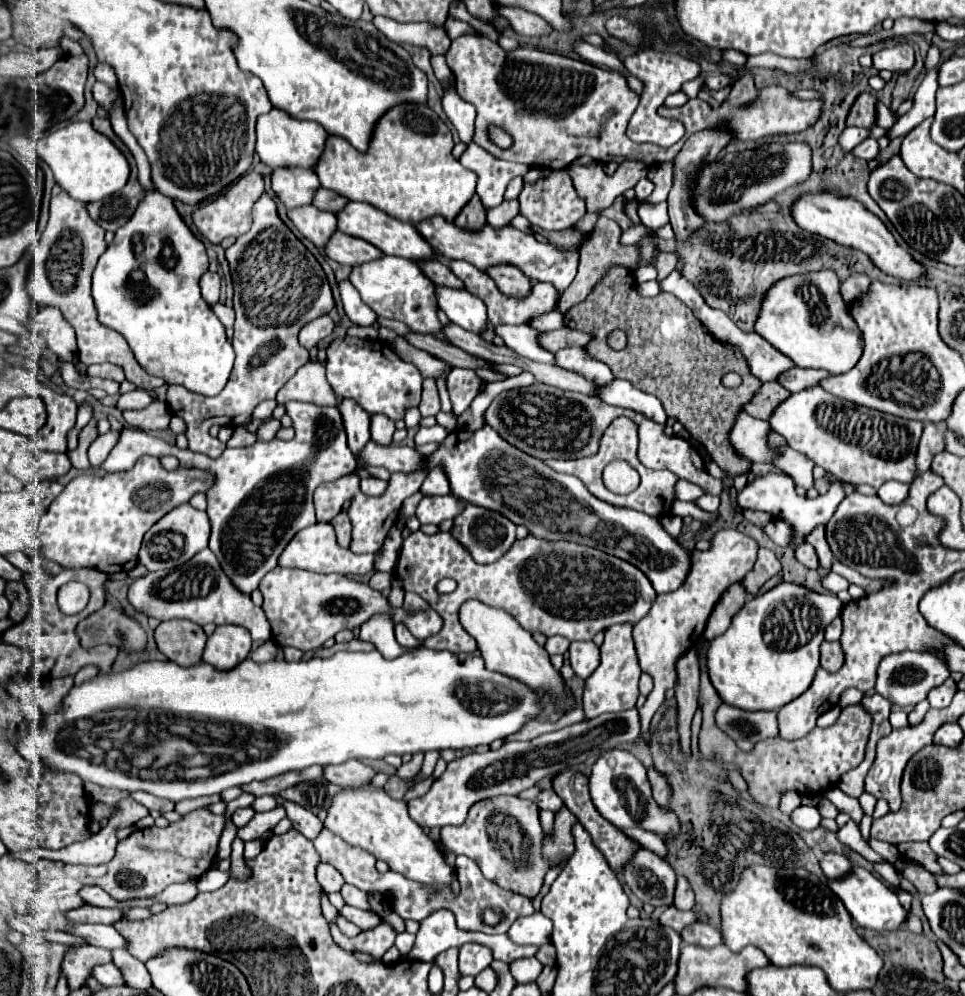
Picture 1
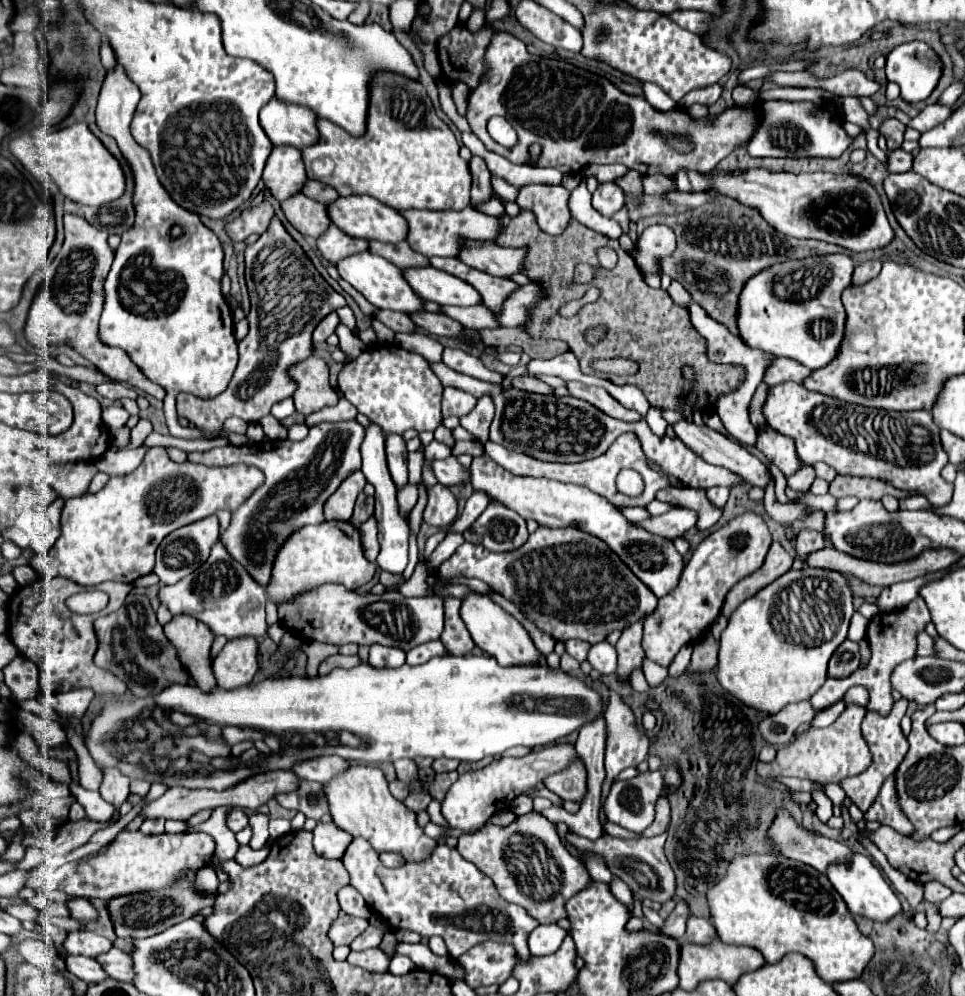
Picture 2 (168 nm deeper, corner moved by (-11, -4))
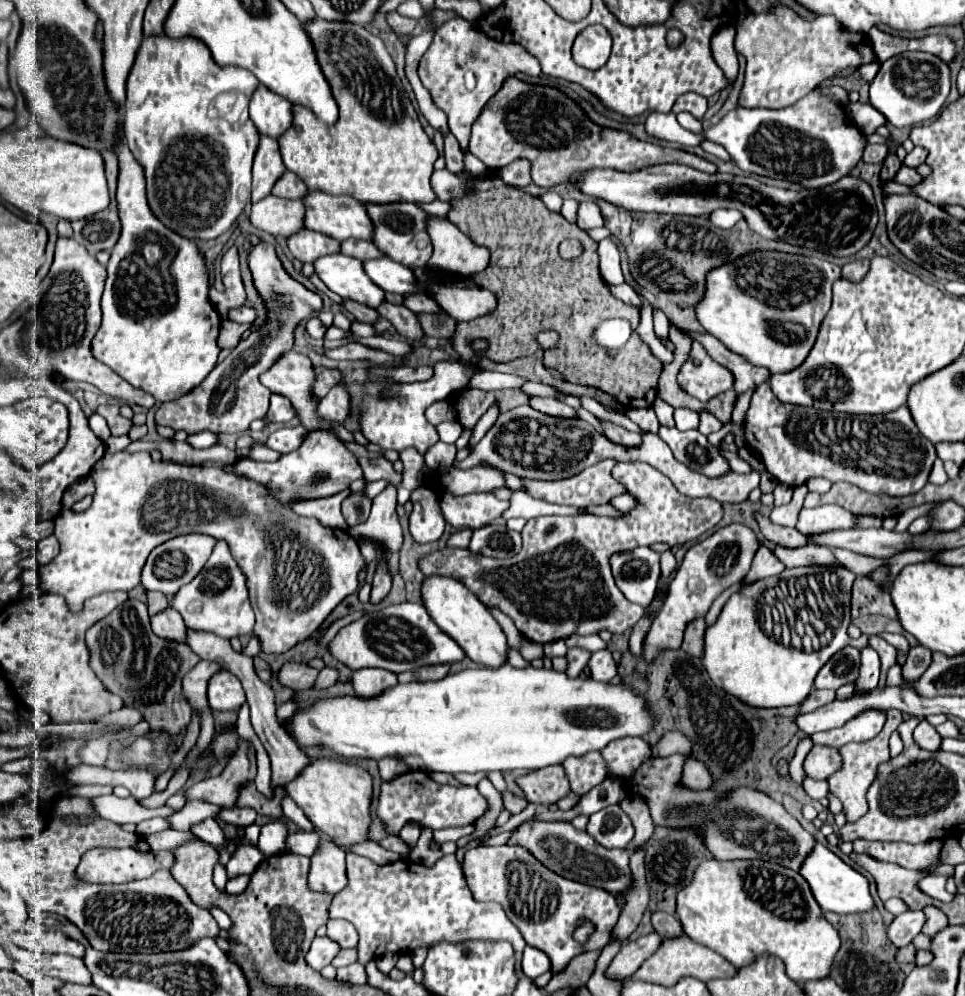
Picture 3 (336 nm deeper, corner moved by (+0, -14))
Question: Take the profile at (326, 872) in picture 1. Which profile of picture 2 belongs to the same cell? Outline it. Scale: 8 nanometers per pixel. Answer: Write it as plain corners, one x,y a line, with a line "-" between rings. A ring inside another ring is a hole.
350,884
342,886
342,890
338,890
338,902
346,914
360,916
360,918
370,916
370,908
366,906
362,894
358,894
358,890
354,890
354,886
350,886

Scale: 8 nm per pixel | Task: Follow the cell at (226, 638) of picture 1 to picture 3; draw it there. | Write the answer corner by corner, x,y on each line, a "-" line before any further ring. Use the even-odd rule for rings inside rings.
223,670
217,672
209,680
209,706
213,710
239,710
245,704
245,692
243,686
239,684
239,678
233,676
231,672

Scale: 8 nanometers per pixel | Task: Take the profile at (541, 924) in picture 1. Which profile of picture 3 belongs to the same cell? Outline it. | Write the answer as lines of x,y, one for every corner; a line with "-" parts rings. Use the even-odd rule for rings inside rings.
527,946
523,950
523,958
521,958
521,968
523,968
523,974
527,978
537,978
545,972
549,972
549,960
547,960
547,954
533,948
533,946

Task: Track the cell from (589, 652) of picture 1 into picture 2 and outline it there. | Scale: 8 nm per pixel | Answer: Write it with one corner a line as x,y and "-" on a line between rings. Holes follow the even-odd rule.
598,642
588,652
588,662
594,670
598,670
602,676
608,676
616,670
616,648
608,642

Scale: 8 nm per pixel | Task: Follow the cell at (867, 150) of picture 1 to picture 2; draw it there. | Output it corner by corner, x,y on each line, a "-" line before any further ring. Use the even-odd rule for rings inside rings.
890,150
888,152
888,162
886,162
888,172
906,172
912,170
912,156
904,150

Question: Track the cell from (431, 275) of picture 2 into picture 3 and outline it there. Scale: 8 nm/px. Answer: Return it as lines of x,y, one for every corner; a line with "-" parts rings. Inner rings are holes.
383,256
381,260
365,260
363,270
385,292
397,292
403,296
417,290
413,272
387,256

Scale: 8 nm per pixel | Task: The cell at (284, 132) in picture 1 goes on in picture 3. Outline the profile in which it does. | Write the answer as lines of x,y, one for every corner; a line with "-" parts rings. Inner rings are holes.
259,84
249,102
249,116
259,134
279,138
291,126
291,102

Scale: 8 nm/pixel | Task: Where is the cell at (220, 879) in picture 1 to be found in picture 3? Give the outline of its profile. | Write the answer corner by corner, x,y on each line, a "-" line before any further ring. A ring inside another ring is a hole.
241,844
237,848
237,852
231,856
229,864
225,866
227,868
227,878
237,878
241,874
253,874
261,860
263,860
263,854
255,846

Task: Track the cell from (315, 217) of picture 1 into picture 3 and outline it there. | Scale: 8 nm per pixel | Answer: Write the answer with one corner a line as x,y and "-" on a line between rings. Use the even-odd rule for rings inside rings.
269,194
253,204
249,220
257,230
287,238
303,228
303,212
301,200
283,200

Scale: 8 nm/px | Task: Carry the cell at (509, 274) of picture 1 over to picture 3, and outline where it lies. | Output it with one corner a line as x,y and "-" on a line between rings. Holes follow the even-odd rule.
429,216
427,234
433,244
433,256
429,260
429,266
451,270
461,276
469,276
487,268
489,250
473,244
447,218

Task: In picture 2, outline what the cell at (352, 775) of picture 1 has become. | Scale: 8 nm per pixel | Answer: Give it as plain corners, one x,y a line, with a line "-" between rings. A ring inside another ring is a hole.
320,756
320,758
314,758
310,762
302,762
302,764
294,766
294,772
300,778
326,784
326,782
330,782
330,778
344,774
346,768
350,768
350,762
346,762
338,756

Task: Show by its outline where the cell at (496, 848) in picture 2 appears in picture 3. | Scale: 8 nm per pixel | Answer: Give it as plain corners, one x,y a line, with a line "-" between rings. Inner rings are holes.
505,844
491,848
469,848
463,860
463,874
475,900
501,904
507,918
519,928
525,942
549,956
553,974
563,972
575,956
589,950
601,950
609,942
611,930
619,920
621,908
617,906
615,894
603,888
591,888
587,884
563,880
519,846
-
583,920
593,924
593,934
587,942
577,942
573,932

